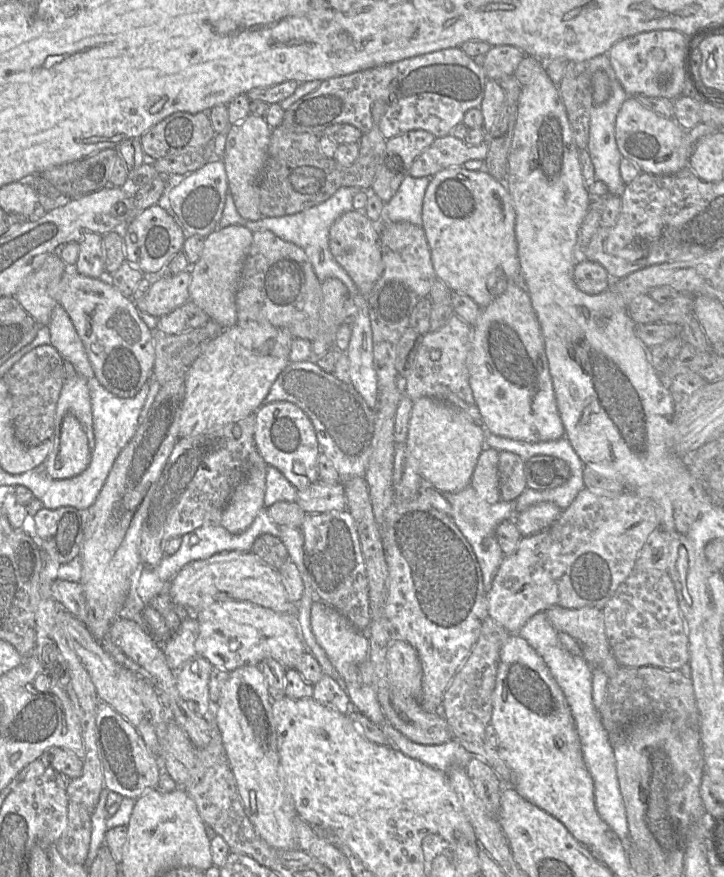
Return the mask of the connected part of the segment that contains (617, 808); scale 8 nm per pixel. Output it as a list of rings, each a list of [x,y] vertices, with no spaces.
[[[545,612],[532,616],[516,634],[524,638],[542,657],[564,693],[575,720],[585,763],[594,781],[595,806],[599,816],[620,840],[630,839],[626,808],[617,776],[615,750],[593,702],[591,666],[583,656],[572,655],[562,647],[559,632],[551,625]]]

